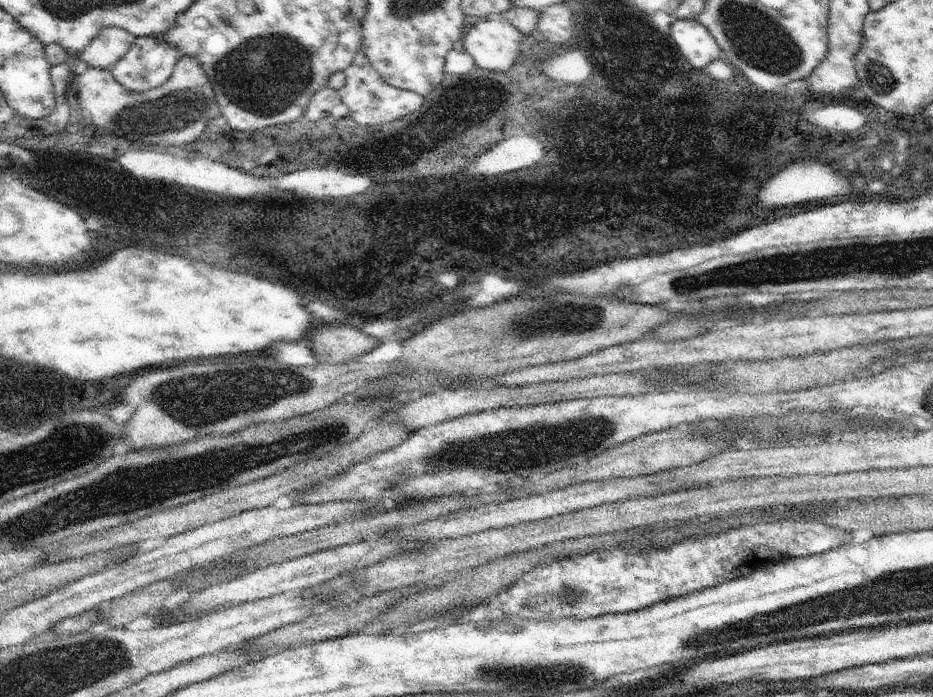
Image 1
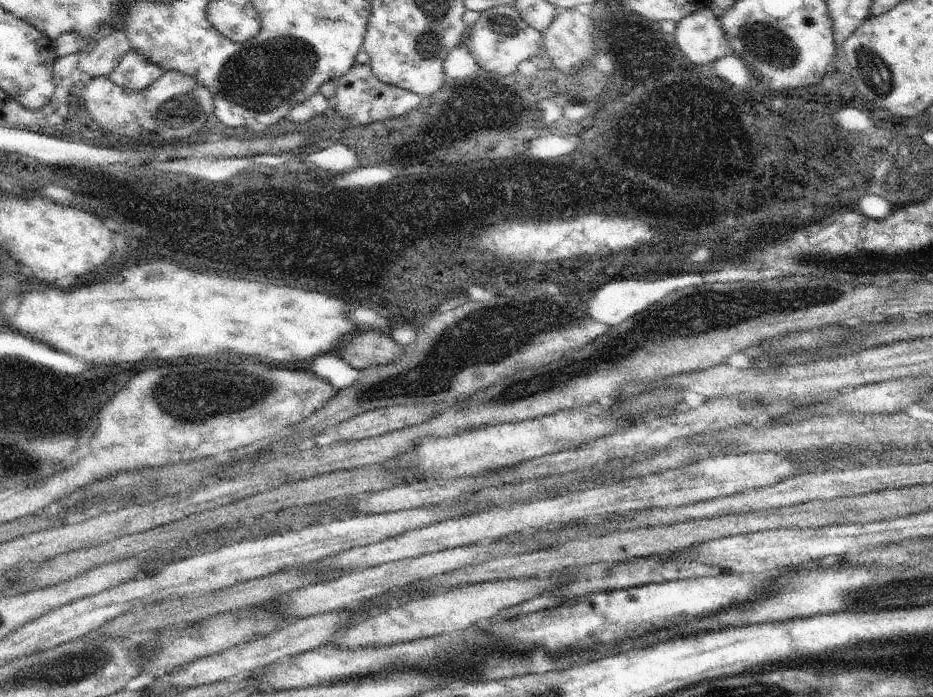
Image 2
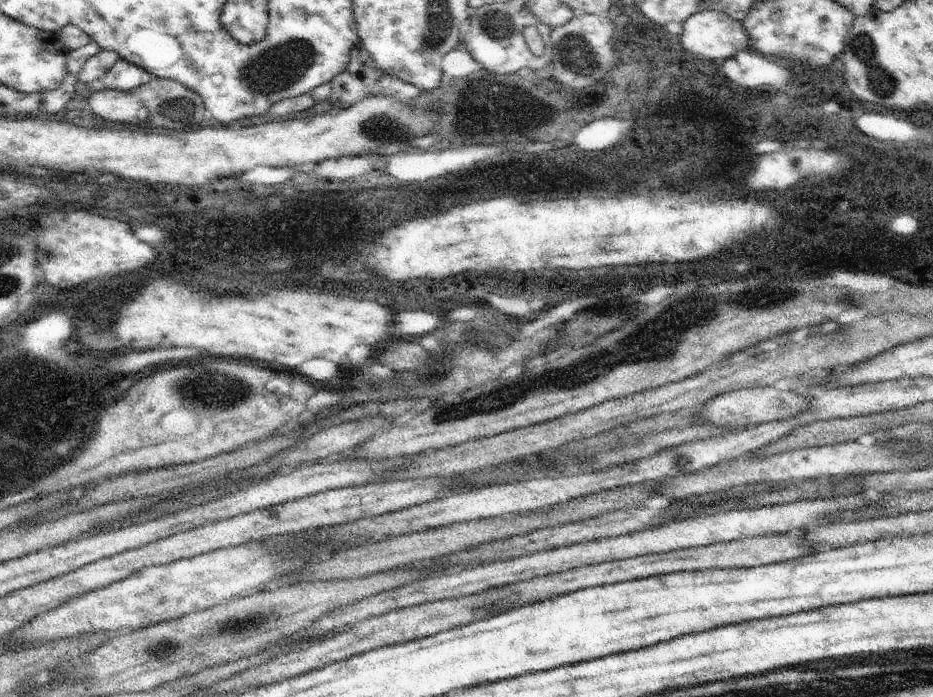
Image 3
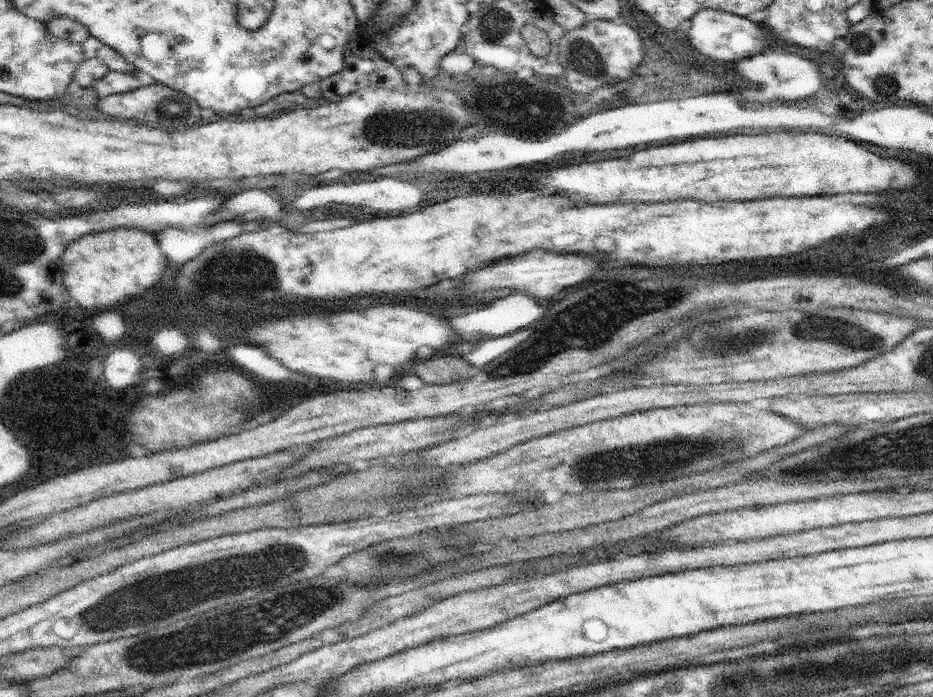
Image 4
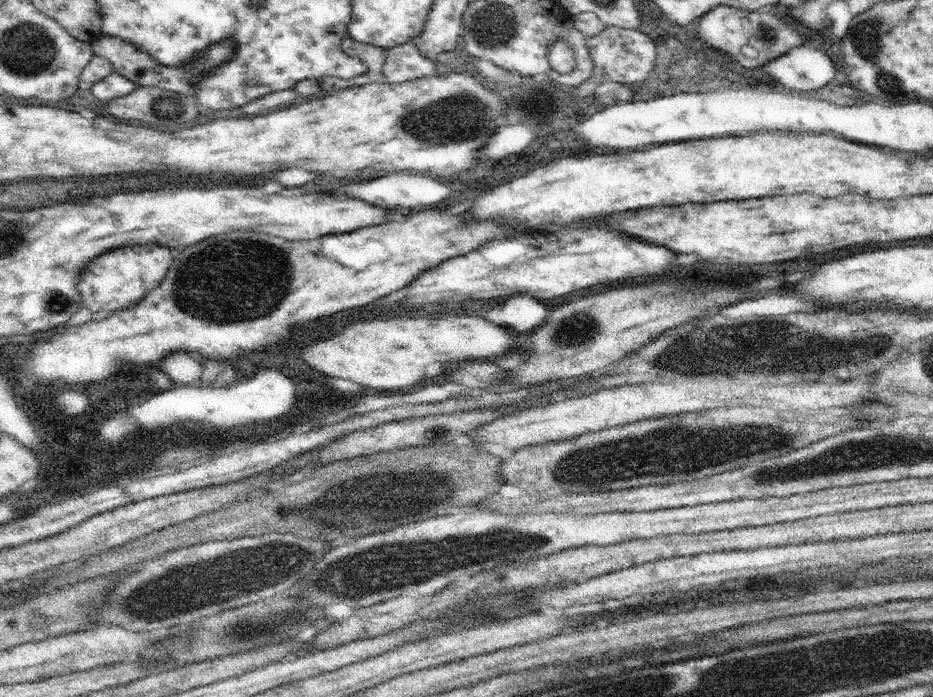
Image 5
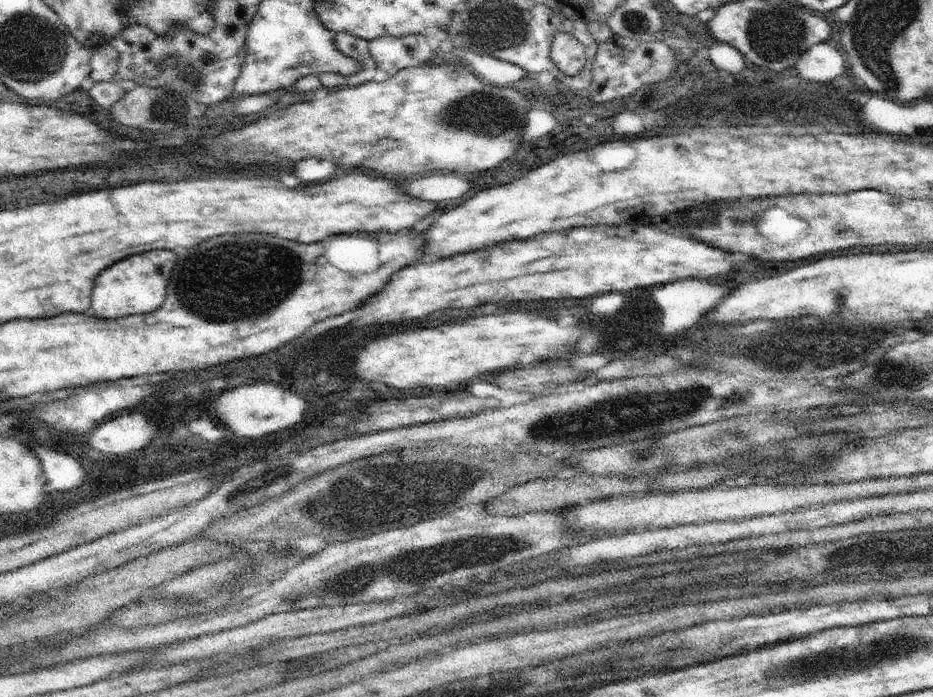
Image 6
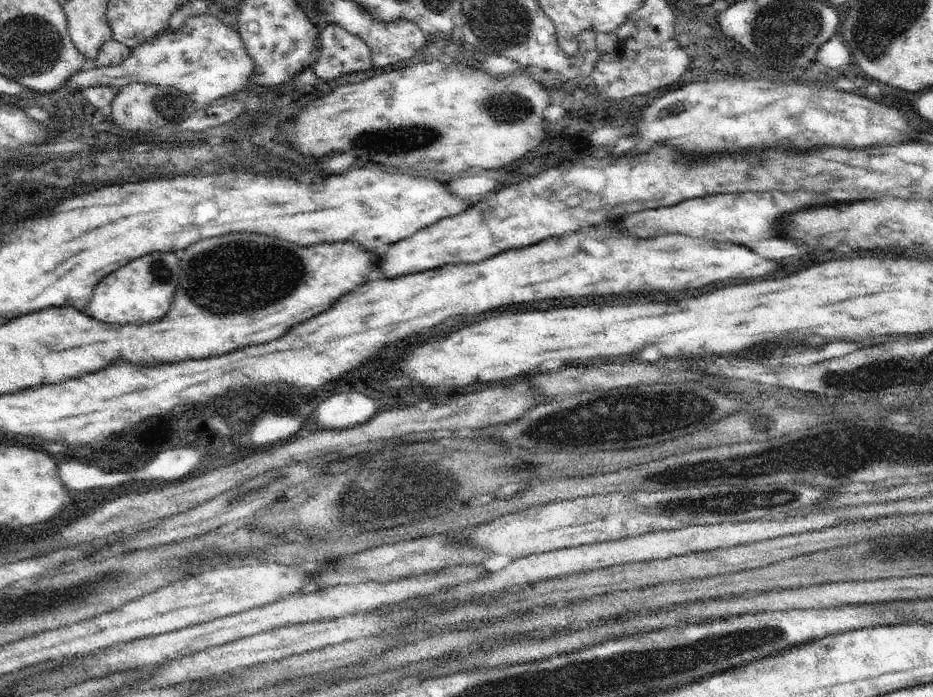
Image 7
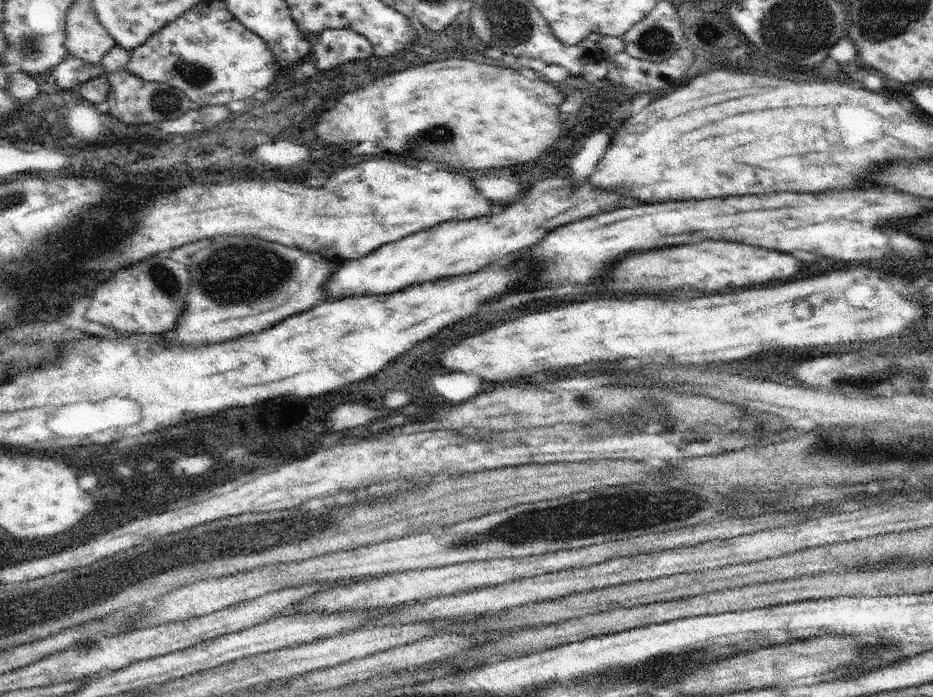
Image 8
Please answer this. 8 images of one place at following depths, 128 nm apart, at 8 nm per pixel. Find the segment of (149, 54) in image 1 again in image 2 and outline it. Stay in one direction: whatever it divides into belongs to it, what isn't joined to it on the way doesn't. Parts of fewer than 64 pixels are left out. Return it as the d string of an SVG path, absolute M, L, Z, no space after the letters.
M129 49L107 77L114 84L135 93L156 82L164 73L160 65L150 62L136 49Z

